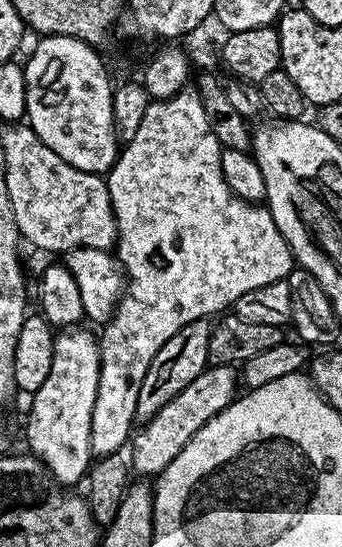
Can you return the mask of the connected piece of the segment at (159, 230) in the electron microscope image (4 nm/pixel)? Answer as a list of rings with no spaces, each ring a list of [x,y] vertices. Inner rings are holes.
[[[186,86],[171,98],[153,100],[149,103],[147,114],[143,114],[143,123],[139,125],[139,130],[135,130],[135,138],[128,140],[120,149],[117,161],[113,163],[112,168],[107,173],[113,216],[117,220],[115,259],[123,269],[127,283],[124,285],[121,299],[118,300],[116,308],[113,309],[113,315],[104,325],[103,331],[105,333],[100,333],[99,336],[101,369],[99,370],[99,390],[95,398],[95,410],[91,410],[91,442],[89,443],[90,453],[94,457],[122,451],[130,443],[131,433],[134,431],[135,421],[137,420],[139,386],[143,386],[143,378],[147,374],[155,354],[159,354],[159,350],[172,336],[179,334],[179,330],[183,330],[183,326],[187,326],[191,322],[213,318],[232,309],[237,300],[243,294],[247,294],[247,290],[259,290],[259,286],[267,286],[271,282],[286,279],[295,267],[293,251],[289,248],[289,243],[283,238],[279,226],[275,226],[275,218],[269,212],[268,207],[257,202],[240,200],[227,186],[221,169],[221,150],[222,146],[215,138],[215,134],[211,134],[211,122],[207,122],[207,110],[203,110],[201,95],[192,87]],[[195,234],[207,234],[207,236],[211,236],[211,240],[207,240],[207,244],[203,244],[203,246],[193,246],[191,238]]]

